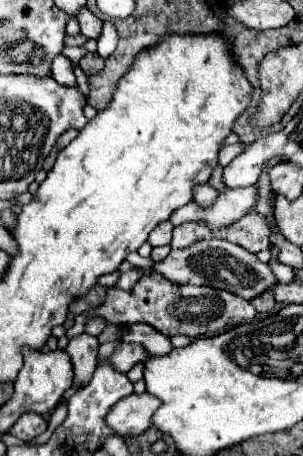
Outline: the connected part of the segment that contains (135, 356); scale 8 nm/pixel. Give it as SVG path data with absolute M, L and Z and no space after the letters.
M120 343L116 349L114 349L114 353L110 355L110 365L116 369L116 371L120 371L120 373L128 373L136 363L140 363L140 361L144 361L146 359L146 351L144 351L144 347L140 347L140 345L136 345L136 343Z

